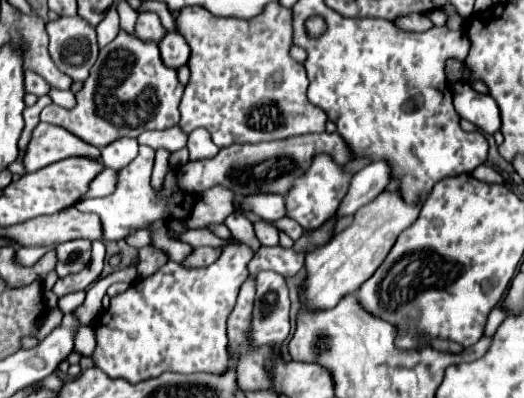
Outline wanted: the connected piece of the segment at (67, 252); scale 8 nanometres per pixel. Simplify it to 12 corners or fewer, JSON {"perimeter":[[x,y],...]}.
{"perimeter":[[66,241],[56,247],[60,277],[90,263],[90,241]]}

